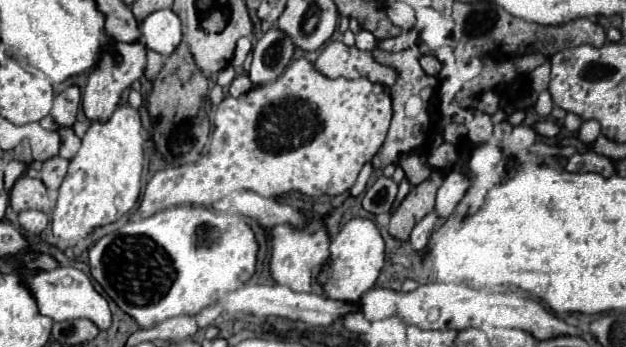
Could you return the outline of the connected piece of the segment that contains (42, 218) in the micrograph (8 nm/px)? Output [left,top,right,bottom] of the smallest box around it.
[19,211,49,233]

